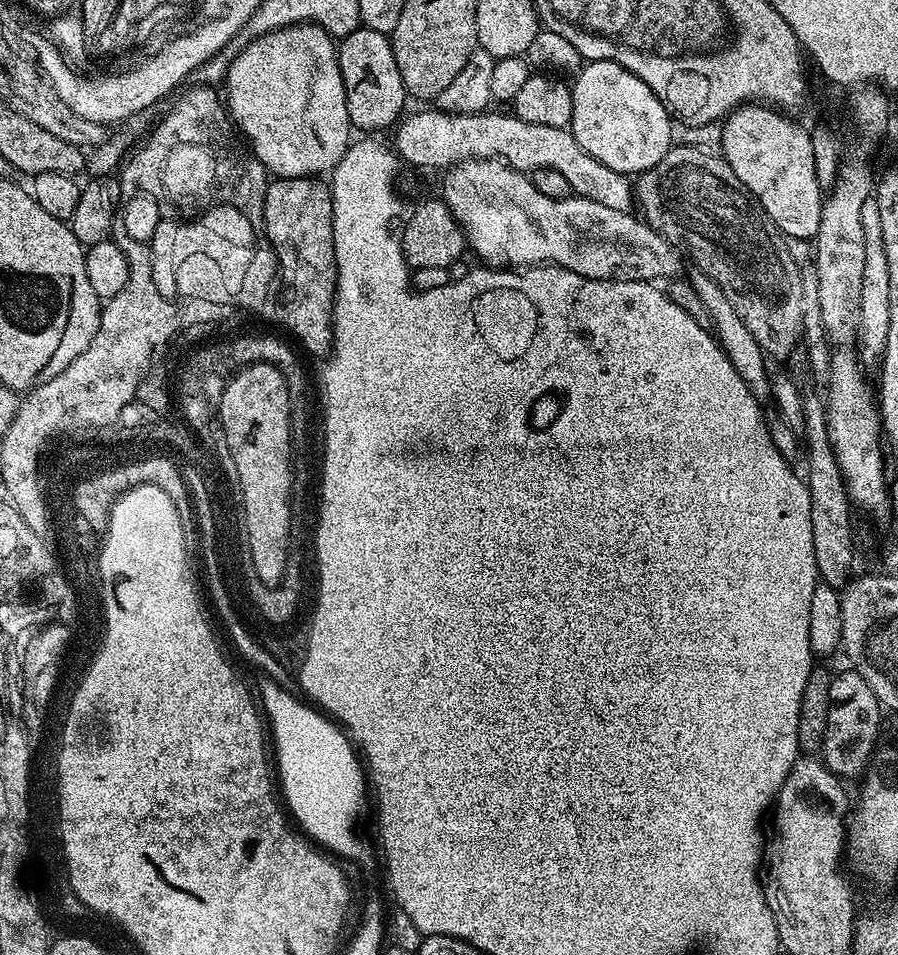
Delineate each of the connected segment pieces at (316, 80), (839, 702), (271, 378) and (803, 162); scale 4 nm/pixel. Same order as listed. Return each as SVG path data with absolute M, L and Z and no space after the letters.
M307 23L279 28L247 43L228 64L226 108L242 136L244 131L243 139L250 145L252 155L276 178L316 178L324 174L320 172L331 173L350 147L346 90L337 41L324 28Z
M845 669L839 675L832 676L827 726L820 754L832 773L847 780L850 776L859 777L869 767L875 755L882 705L859 671Z
M249 364L233 375L224 388L220 399L219 417L230 455L234 458L231 471L240 485L246 502L246 532L252 532L251 557L253 568L260 568L264 580L276 580L284 569L284 540L288 540L288 420L293 416L288 410L291 397L284 400L287 382L280 381L283 375L272 364Z
M760 102L742 104L736 111L729 112L720 136L720 144L724 147L722 159L785 237L793 241L811 241L822 222L825 197L815 174L809 129L795 124L788 116L791 115Z

